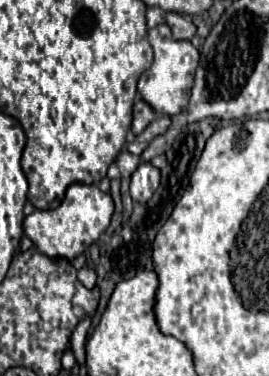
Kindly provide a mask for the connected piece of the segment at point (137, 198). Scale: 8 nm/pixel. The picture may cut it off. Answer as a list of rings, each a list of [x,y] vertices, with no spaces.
[[[142,162],[132,174],[130,196],[134,202],[148,202],[158,186],[160,186],[160,170],[154,168],[150,162]]]

